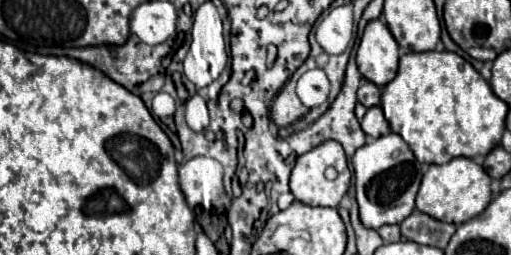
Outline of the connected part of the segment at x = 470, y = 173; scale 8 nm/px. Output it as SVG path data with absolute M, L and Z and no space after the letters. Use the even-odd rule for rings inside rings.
M455 157L443 165L429 165L417 193L417 209L439 221L461 225L477 217L491 201L491 177L469 157Z

